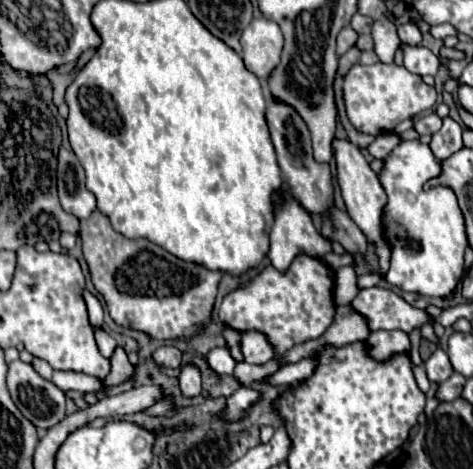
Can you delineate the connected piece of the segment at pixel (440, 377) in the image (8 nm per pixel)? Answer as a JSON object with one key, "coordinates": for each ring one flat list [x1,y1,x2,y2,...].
{"coordinates":[[436,350,436,352,424,362,424,370,426,370,426,374,428,374,428,380,430,380,430,382,436,382,436,384,444,382,444,380,454,372,454,368,452,368,452,364,450,364,450,360,448,360,448,356,446,356,444,350]]}

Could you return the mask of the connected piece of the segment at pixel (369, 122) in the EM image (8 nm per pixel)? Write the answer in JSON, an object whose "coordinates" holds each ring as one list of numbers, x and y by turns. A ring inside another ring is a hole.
{"coordinates":[[376,62,372,66,352,66,344,76,344,104,352,126,362,134,380,136,392,132,400,122,430,110,436,104,436,90,426,86,418,74,408,72,404,66]]}

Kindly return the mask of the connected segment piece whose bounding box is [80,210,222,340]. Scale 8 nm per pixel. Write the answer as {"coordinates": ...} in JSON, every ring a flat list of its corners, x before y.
{"coordinates":[[94,210,88,220,80,222,80,234,92,282,104,296,116,324,142,330,158,340,168,340,190,336,210,318,222,272,180,260,146,238,122,236,100,210]]}

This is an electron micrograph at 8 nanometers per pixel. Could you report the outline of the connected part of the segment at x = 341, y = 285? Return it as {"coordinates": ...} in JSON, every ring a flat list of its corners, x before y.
{"coordinates":[[343,266,336,272,336,290,334,290,334,304,342,306,350,304,359,292,357,275,353,267]]}

